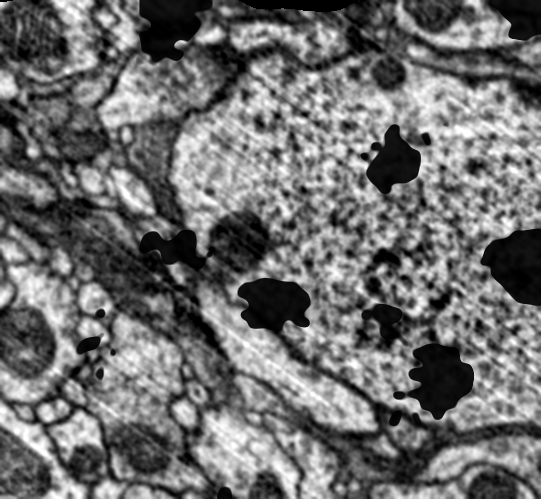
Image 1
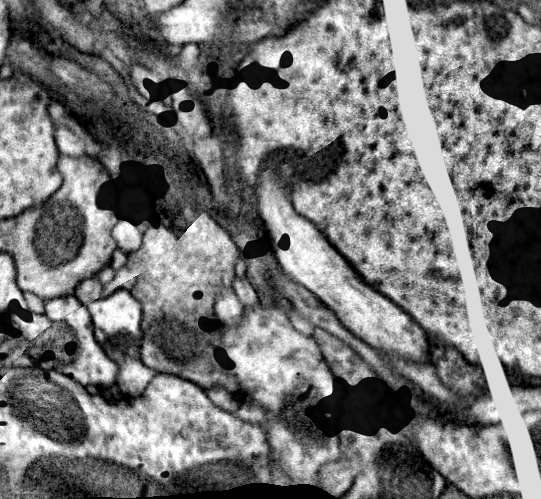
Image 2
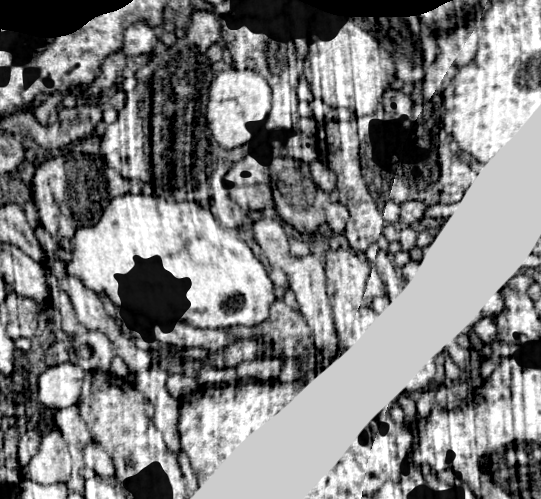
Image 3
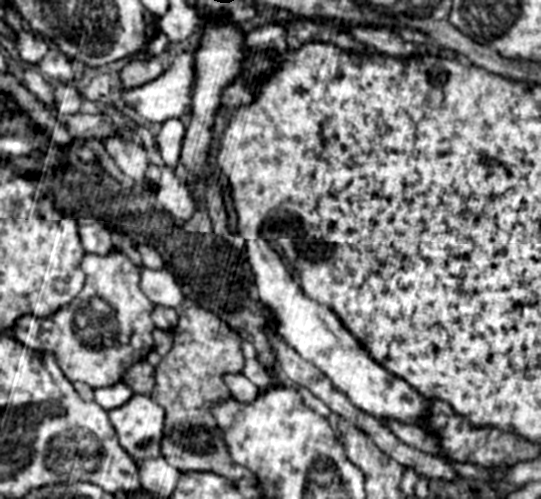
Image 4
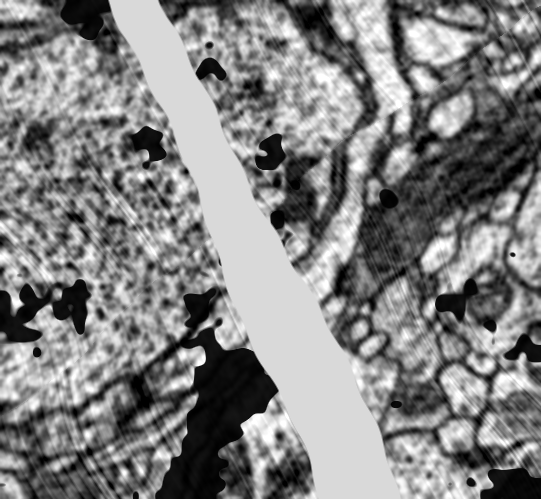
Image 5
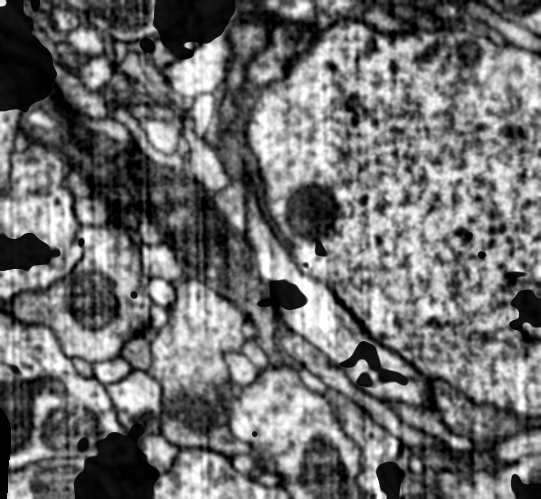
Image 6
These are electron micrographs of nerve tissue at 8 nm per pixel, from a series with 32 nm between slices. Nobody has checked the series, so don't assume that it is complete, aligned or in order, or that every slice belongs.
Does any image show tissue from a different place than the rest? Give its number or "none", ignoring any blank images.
3

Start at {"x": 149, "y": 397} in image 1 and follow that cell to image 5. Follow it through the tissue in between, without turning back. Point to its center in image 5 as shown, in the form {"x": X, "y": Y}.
{"x": 411, "y": 341}

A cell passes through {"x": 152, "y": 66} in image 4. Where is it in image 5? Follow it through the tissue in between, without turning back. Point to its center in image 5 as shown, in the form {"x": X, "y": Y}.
{"x": 465, "y": 13}

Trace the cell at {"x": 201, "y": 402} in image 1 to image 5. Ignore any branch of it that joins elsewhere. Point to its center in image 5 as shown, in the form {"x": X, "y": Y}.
{"x": 362, "y": 327}

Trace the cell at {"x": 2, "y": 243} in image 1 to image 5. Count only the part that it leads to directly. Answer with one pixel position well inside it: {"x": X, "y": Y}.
{"x": 504, "y": 205}

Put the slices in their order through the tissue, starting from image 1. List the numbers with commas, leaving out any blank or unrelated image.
1, 2, 6, 4, 5

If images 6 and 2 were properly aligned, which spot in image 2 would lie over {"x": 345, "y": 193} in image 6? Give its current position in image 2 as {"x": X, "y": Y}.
{"x": 355, "y": 138}

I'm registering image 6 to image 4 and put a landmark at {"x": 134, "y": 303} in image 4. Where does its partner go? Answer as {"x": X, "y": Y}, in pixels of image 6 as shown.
{"x": 131, "y": 279}

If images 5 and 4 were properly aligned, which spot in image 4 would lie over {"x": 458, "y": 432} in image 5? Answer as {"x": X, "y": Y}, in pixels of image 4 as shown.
{"x": 154, "y": 471}

